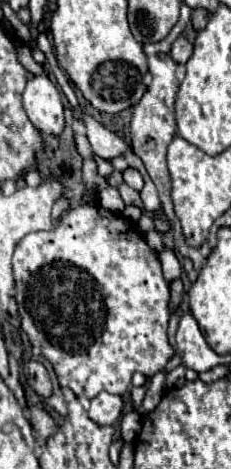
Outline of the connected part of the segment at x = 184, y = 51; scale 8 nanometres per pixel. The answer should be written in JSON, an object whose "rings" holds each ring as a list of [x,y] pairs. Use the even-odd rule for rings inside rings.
{"rings":[[[180,35],[180,37],[174,41],[174,45],[172,45],[172,59],[174,59],[176,63],[186,63],[186,61],[190,59],[190,55],[192,55],[192,47],[194,47],[194,45],[188,43],[184,35]]]}

